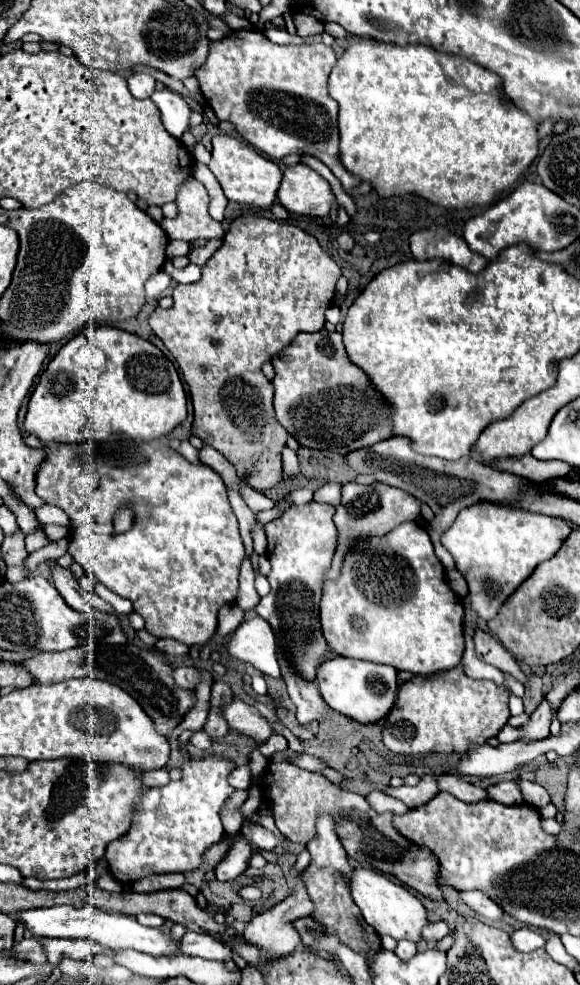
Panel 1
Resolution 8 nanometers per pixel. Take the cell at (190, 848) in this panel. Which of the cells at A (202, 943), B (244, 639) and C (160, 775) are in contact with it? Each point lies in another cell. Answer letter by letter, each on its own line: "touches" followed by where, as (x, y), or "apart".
A: apart
B: apart
C: touches (158, 786)

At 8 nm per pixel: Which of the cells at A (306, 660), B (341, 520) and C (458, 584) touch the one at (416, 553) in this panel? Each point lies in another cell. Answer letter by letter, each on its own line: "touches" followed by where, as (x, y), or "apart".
A: touches (319, 617)
B: touches (363, 540)
C: touches (451, 587)

